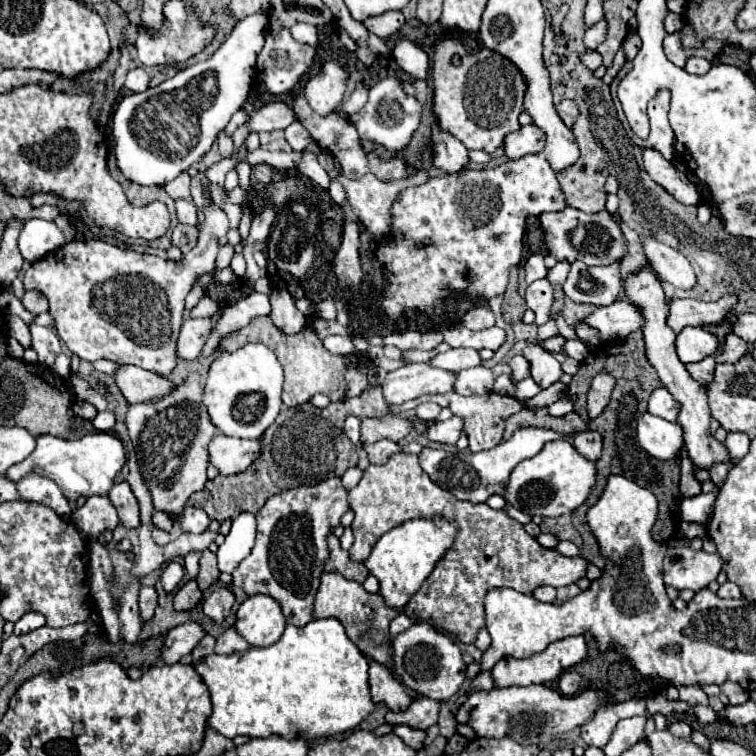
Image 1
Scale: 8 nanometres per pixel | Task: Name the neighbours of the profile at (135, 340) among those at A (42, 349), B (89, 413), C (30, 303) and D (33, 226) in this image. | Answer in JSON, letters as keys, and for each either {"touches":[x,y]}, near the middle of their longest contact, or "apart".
{"A":{"touches":[58,336]},"B":"apart","C":{"touches":[41,294]},"D":{"touches":[49,253]}}

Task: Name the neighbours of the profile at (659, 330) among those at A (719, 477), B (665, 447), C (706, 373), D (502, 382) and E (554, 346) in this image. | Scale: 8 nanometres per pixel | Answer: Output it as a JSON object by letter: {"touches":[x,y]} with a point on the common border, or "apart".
{"A":{"touches":[719,463]},"B":{"touches":[683,433]},"C":{"touches":[692,377]},"D":"apart","E":"apart"}

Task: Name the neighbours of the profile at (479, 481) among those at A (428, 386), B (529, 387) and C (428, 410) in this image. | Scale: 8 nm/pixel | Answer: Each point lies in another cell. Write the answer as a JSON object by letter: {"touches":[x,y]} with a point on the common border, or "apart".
{"A":"apart","B":"apart","C":"apart"}

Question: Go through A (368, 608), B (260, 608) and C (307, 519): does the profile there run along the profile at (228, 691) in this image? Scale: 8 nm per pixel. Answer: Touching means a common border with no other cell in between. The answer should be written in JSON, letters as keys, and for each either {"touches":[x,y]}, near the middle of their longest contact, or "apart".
{"A":{"touches":[346,634]},"B":{"touches":[273,643]},"C":{"touches":[299,626]}}

